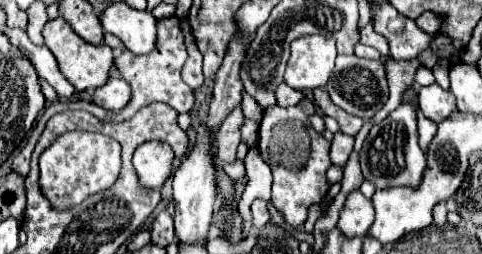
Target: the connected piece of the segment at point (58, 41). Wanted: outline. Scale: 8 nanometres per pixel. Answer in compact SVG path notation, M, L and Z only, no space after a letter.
M64 18L48 20L42 34L44 34L46 46L54 52L54 56L56 56L56 60L60 64L62 74L66 76L66 80L78 92L84 92L84 90L90 90L90 88L100 88L100 86L106 84L108 72L110 72L110 68L114 64L114 54L112 54L110 46L106 46L106 44L100 44L100 46L88 44L86 40L76 36L76 32L72 32L72 28L68 26L68 22Z

